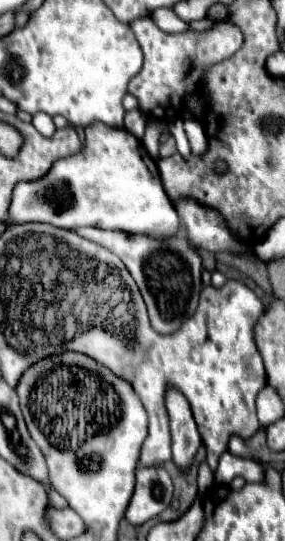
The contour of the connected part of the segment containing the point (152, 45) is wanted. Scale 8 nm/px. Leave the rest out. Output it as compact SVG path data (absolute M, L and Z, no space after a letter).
M143 17L131 23L131 29L143 49L145 61L143 69L131 79L129 93L139 99L139 109L151 117L151 119L173 119L183 109L183 97L197 89L197 83L205 71L205 67L211 67L229 55L233 55L241 43L243 35L235 25L229 25L225 21L215 23L209 31L187 31L179 35L163 33L151 17Z

